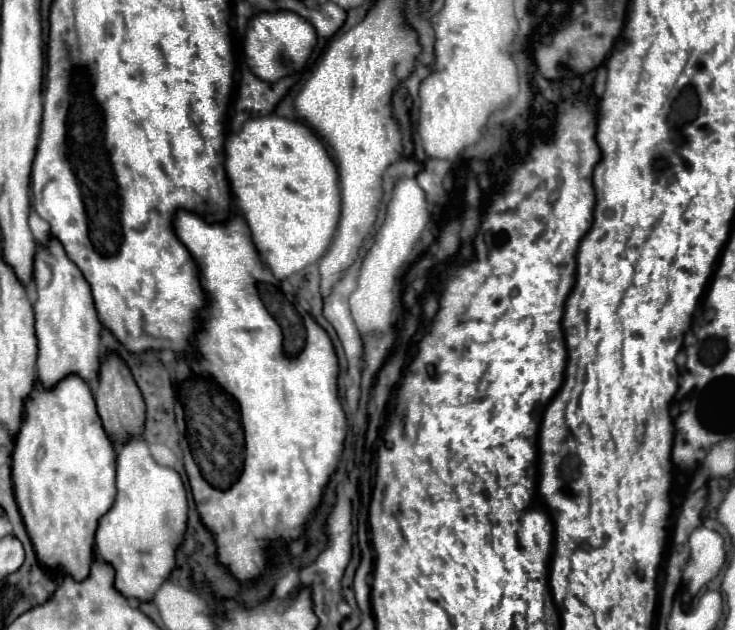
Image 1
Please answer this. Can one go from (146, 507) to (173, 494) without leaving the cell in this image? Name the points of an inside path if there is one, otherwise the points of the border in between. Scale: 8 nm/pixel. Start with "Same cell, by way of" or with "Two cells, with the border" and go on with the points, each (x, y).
Same cell, by way of (160, 498)

